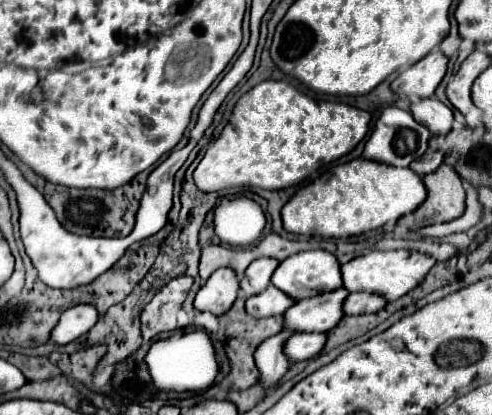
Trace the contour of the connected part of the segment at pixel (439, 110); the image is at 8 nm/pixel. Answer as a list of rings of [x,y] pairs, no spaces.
[[[436,97],[430,99],[420,99],[416,103],[412,103],[410,107],[414,119],[418,119],[418,123],[422,123],[424,127],[430,129],[430,133],[434,135],[446,135],[452,129],[452,109],[446,107],[442,101],[438,101]]]

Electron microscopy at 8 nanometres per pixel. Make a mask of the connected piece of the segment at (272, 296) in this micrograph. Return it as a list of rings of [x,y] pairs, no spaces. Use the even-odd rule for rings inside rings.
[[[270,283],[262,293],[248,297],[246,311],[248,311],[248,315],[262,319],[262,317],[282,315],[292,305],[294,305],[294,299]]]

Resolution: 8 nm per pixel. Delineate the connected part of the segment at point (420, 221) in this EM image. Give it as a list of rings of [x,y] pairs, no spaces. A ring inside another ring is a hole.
[[[442,163],[434,173],[428,173],[424,177],[424,185],[428,191],[424,203],[416,211],[404,215],[398,225],[406,229],[420,229],[432,223],[452,221],[464,213],[466,193],[460,175],[450,165]]]

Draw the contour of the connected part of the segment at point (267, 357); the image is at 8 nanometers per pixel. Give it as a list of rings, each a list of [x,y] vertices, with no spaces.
[[[282,329],[280,333],[264,339],[254,353],[256,367],[260,371],[258,383],[268,391],[272,391],[290,369],[290,357],[284,353],[284,343],[290,335],[290,329]]]

